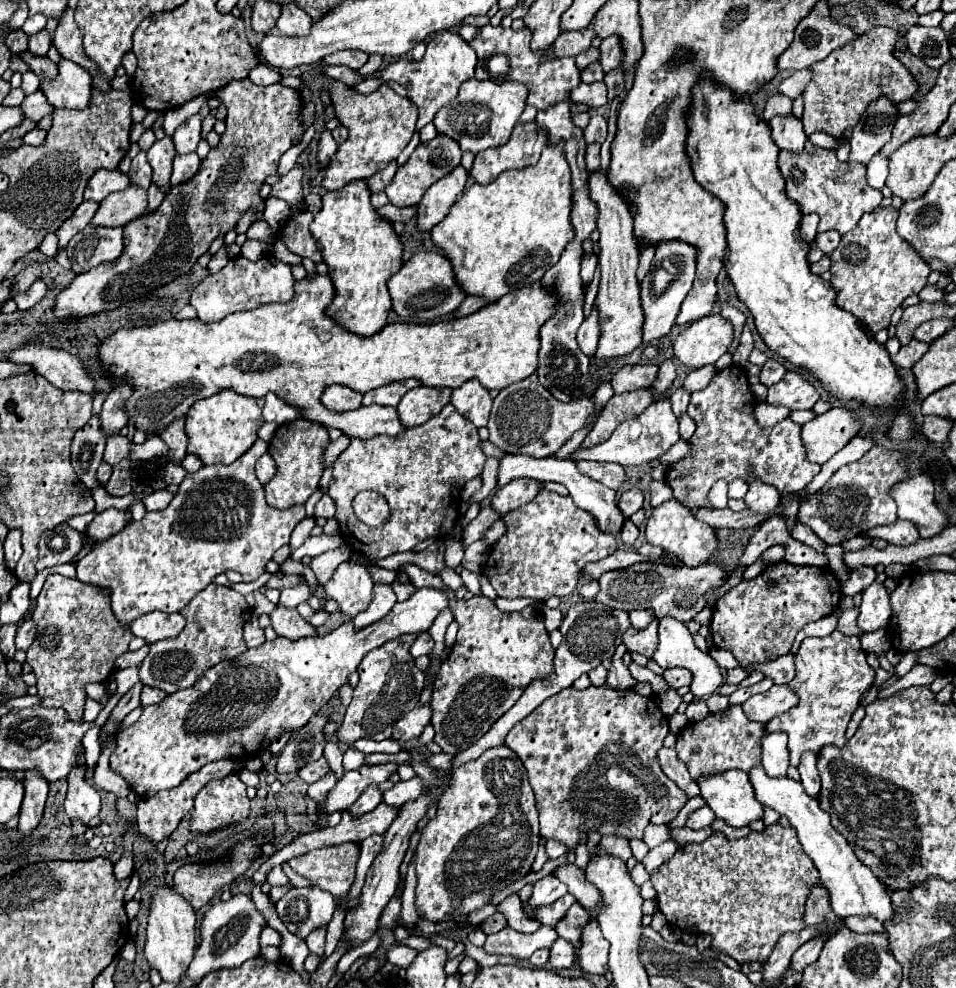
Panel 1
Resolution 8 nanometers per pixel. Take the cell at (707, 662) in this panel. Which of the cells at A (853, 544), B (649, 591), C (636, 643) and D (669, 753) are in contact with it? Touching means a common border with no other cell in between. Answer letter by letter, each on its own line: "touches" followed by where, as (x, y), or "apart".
A: apart
B: touches (673, 618)
C: touches (657, 638)
D: apart

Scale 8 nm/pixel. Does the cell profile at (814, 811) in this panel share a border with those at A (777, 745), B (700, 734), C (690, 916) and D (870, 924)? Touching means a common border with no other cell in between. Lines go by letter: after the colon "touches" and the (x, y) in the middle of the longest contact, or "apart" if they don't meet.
A: touches (771, 776)
B: touches (754, 766)
C: touches (805, 853)
D: touches (866, 914)

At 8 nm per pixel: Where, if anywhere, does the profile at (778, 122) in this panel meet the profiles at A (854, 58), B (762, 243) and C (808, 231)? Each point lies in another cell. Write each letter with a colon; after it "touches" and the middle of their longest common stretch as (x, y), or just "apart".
A: touches (802, 128)
B: touches (772, 137)
C: apart

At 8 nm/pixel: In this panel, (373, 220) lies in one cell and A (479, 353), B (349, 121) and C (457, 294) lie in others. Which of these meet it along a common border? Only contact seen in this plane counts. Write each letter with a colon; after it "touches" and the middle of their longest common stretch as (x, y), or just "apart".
A: touches (340, 324)
B: touches (346, 184)
C: touches (387, 286)

